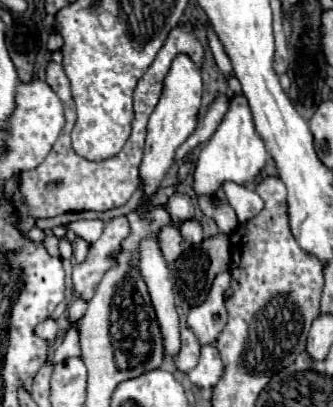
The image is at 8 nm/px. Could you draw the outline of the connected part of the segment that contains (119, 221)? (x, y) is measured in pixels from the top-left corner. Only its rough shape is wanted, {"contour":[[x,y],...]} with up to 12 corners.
{"contour":[[124,215],[106,223],[86,261],[72,269],[76,297],[92,299],[130,225]]}

